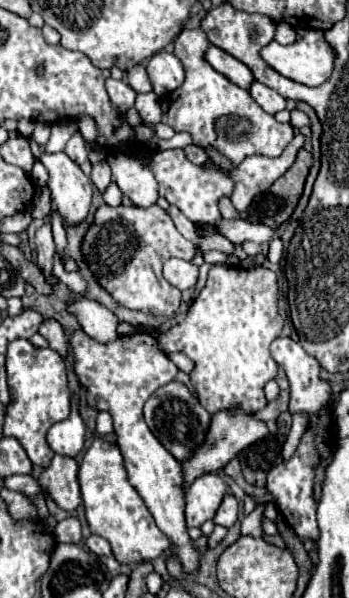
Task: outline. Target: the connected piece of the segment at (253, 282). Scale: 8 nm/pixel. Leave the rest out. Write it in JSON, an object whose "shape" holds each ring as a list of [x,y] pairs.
{"shape":[[[213,265],[209,269],[207,285],[197,295],[193,305],[189,307],[187,317],[171,327],[169,331],[157,337],[159,347],[163,353],[181,351],[193,361],[193,371],[189,373],[191,385],[195,387],[199,403],[209,411],[217,413],[219,409],[227,409],[233,405],[241,405],[249,413],[257,413],[267,405],[263,387],[267,381],[277,377],[277,363],[269,355],[269,345],[273,339],[279,337],[283,329],[283,319],[277,313],[277,277],[273,271],[265,267],[241,269],[241,267],[227,267],[227,265]]]}

